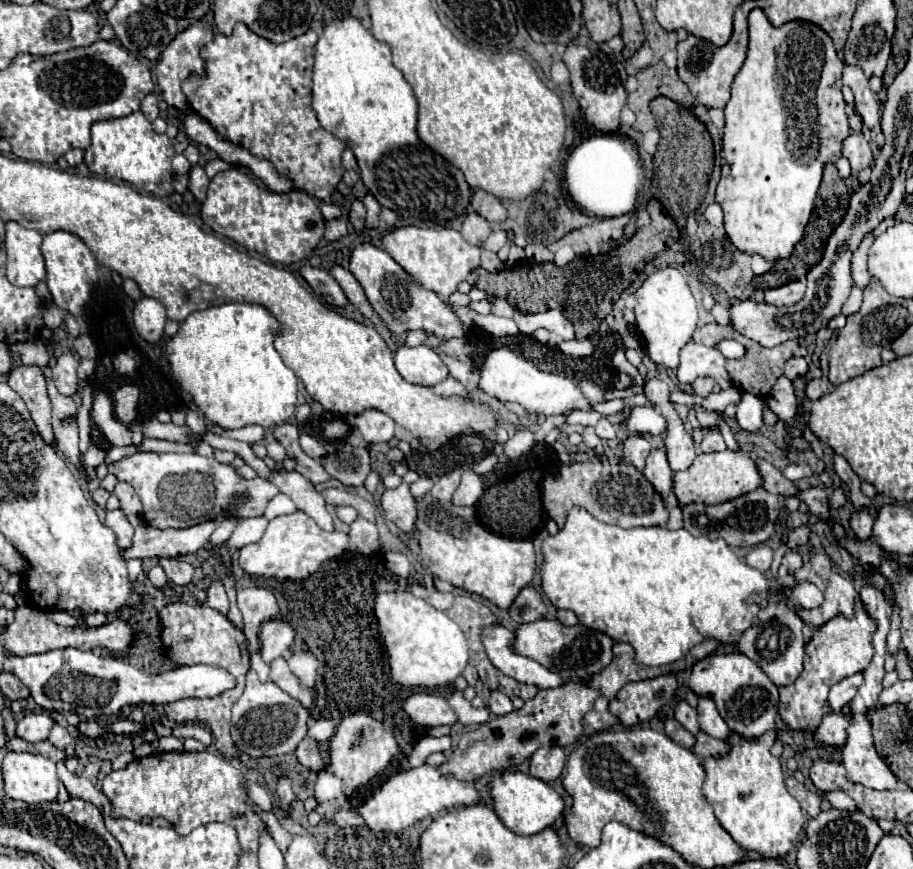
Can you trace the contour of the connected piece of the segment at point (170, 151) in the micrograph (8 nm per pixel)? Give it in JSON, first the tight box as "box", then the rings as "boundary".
{"box":[84,110,176,198],"boundary":[[[138,110],[124,118],[96,122],[92,126],[92,144],[84,152],[84,162],[98,176],[124,180],[136,186],[138,190],[164,198],[174,192],[172,188],[174,154],[176,152],[174,152],[172,140],[166,134],[156,134],[152,130],[152,124]]]}

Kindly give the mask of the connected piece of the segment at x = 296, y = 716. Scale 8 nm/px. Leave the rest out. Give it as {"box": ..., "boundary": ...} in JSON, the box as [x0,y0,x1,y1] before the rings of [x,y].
{"box":[232,670,310,758],"boundary":[[[254,670],[246,676],[246,690],[232,706],[232,740],[240,752],[250,758],[270,758],[294,752],[298,742],[306,736],[306,722],[310,714],[300,702],[282,692],[274,682],[262,684]]]}

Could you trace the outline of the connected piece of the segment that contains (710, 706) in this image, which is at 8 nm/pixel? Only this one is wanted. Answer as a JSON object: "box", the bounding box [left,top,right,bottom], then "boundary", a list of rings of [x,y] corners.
{"box":[698,698,732,740],"boundary":[[[702,698],[698,702],[698,722],[700,722],[700,730],[712,738],[728,740],[728,734],[732,734],[732,730],[726,726],[722,716],[718,714],[714,702],[708,698]]]}

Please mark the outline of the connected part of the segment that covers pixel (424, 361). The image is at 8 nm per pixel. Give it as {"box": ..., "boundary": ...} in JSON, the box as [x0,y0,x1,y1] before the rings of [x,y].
{"box":[394,344,448,386],"boundary":[[[406,344],[398,346],[394,360],[396,360],[396,368],[400,376],[412,384],[434,386],[448,376],[448,370],[442,364],[440,356],[424,344],[416,348],[406,346]]]}

